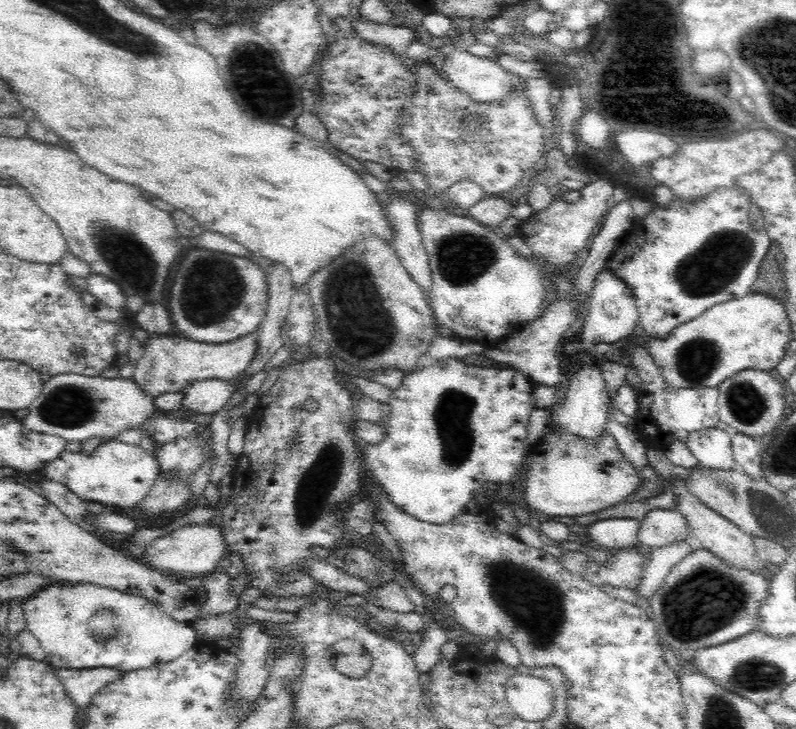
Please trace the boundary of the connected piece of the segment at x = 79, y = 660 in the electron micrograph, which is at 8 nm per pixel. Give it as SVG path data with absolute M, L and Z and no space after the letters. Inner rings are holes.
M90 583L52 584L28 596L23 602L23 611L27 630L39 640L44 649L46 661L55 668L118 668L133 671L143 668L152 668L157 664L166 663L182 656L186 651L199 645L196 631L189 622L178 622L168 616L159 606L152 604L143 596L120 592L114 588L102 587ZM110 608L120 616L120 628L116 636L104 638L90 632L92 616L102 610Z

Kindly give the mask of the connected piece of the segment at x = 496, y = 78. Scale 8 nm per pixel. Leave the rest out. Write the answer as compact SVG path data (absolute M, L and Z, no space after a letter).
M456 48L449 56L444 58L443 70L450 83L458 91L466 93L476 102L498 102L498 100L504 100L515 88L514 79L516 76L506 72L497 61L486 57L474 56L467 49Z

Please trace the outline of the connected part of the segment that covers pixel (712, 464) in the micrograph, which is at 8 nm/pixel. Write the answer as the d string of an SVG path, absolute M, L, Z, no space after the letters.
M725 427L702 428L692 432L686 444L699 465L707 469L730 469L736 463L730 430Z

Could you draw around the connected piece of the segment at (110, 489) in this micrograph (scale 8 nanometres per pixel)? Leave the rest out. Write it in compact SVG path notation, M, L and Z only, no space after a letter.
M106 440L92 454L70 452L65 450L55 458L46 462L42 469L45 478L61 482L78 498L92 502L100 502L106 506L118 507L120 511L130 512L150 492L159 477L158 461L153 453L148 453L140 445L127 444L117 440Z

